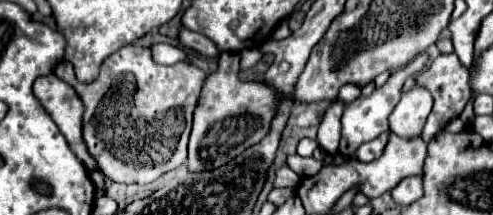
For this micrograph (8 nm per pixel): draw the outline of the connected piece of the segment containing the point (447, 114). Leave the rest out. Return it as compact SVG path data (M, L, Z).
M440 54L430 66L428 70L424 70L420 76L418 76L418 84L426 84L426 88L432 92L434 96L434 106L432 106L432 112L422 128L422 138L426 142L430 142L452 118L460 116L460 112L464 110L466 102L470 100L470 70L464 68L458 60L458 56L452 54Z

